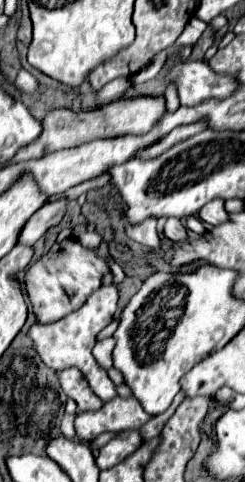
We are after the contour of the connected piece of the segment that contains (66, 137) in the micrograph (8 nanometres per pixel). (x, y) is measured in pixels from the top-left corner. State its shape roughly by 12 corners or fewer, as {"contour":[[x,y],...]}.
{"contour":[[164,95],[72,113],[56,109],[16,161],[94,139],[144,135],[166,115]]}

